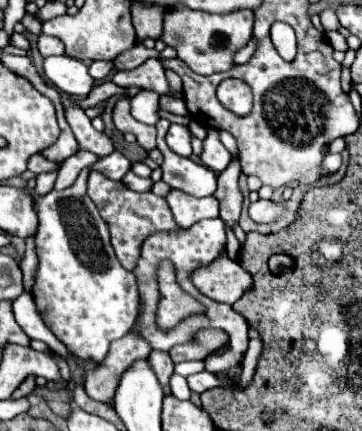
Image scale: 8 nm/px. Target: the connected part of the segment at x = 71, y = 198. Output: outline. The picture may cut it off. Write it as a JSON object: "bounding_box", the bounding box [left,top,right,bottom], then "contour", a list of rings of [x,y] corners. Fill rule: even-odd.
{"bounding_box":[31,151,137,361],"contour":[[[113,151],[81,171],[77,181],[63,191],[53,189],[47,195],[37,195],[35,189],[31,189],[35,211],[39,215],[39,231],[35,235],[39,263],[31,295],[43,323],[73,355],[81,359],[103,361],[109,353],[111,341],[123,337],[137,319],[137,279],[131,271],[119,265],[109,243],[107,223],[101,219],[95,203],[85,191],[85,181],[91,169],[101,171],[109,179],[121,181],[129,167],[131,161],[123,153]]]}

